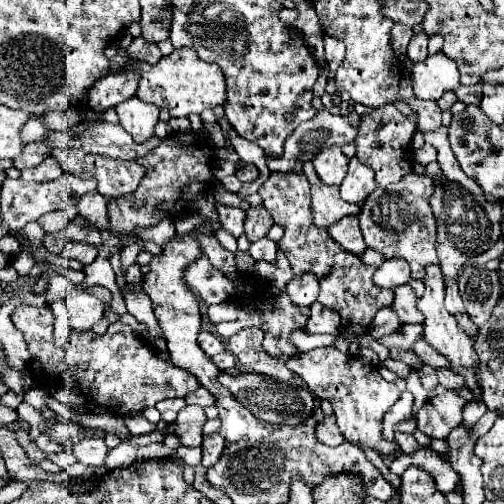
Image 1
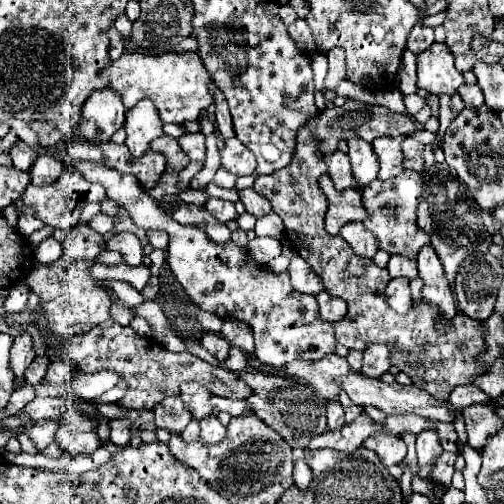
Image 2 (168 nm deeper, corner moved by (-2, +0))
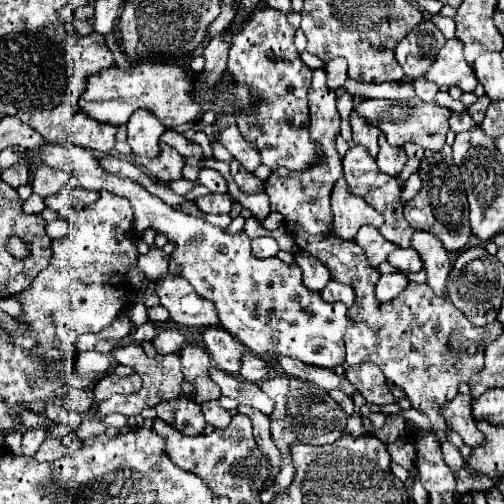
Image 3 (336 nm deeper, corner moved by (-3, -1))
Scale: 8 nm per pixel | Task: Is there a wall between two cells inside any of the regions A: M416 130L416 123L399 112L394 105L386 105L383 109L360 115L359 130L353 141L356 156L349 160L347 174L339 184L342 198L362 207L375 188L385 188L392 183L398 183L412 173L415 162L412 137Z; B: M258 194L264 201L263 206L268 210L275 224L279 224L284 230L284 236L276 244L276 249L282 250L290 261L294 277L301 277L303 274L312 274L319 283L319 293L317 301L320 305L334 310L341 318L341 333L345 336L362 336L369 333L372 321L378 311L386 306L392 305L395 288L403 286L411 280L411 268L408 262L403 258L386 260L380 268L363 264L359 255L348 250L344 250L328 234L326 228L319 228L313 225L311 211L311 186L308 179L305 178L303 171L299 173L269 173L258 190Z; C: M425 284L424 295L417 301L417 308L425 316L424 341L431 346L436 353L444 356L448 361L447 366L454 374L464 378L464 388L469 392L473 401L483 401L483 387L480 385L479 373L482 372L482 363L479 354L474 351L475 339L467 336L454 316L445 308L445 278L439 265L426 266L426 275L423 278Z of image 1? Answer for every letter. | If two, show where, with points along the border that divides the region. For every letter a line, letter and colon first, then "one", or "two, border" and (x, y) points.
A: two, border (355, 157), (372, 170), (377, 186)
B: two, border (377, 269), (371, 276), (372, 282), (381, 288), (387, 288), (392, 291)
C: one

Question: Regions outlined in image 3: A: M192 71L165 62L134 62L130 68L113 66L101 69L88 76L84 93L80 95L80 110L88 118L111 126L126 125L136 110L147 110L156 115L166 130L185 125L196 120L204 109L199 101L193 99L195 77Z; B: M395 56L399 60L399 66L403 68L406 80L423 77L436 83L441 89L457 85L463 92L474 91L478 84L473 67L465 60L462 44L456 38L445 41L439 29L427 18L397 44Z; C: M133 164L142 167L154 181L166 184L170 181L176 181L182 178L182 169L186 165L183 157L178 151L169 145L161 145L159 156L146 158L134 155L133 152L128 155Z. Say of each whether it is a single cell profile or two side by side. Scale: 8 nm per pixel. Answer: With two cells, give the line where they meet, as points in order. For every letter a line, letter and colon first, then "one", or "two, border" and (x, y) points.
A: one
B: two, border (445, 41), (430, 62), (423, 76)
C: one

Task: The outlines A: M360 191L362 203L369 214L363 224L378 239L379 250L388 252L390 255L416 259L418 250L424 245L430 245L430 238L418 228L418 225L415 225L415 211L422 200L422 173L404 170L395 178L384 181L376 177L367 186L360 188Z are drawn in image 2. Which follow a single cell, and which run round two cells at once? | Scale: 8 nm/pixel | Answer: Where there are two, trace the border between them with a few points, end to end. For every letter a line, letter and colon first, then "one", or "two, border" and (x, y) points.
A: one

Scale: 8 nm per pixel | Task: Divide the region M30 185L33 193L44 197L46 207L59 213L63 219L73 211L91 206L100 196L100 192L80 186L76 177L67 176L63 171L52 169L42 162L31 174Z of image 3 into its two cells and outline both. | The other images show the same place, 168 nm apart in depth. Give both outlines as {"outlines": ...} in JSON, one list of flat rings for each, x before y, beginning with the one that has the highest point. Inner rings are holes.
{"outlines":[[[40,162,37,171,31,174,30,185,33,193,40,197,48,197,61,190,68,179,69,176,63,171,52,169,47,164]],[[69,176,67,183,61,187,61,190,53,195,44,197,46,207,59,213,59,217,67,217,73,211,81,211,95,203,99,199,100,192,91,191,77,182,76,177]]]}

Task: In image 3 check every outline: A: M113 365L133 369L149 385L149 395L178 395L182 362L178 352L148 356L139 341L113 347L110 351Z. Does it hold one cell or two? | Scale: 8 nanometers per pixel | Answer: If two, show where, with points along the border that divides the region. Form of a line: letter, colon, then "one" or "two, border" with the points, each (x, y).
A: one

